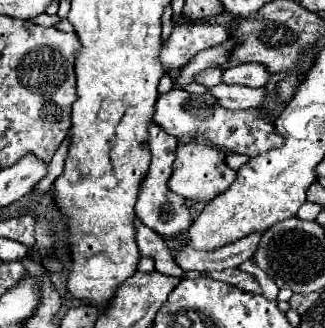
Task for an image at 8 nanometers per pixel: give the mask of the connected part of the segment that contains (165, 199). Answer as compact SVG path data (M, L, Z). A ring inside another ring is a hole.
M151 123L149 127L149 149L153 153L151 157L151 167L147 177L143 179L141 191L139 191L139 199L135 205L137 217L143 225L147 225L149 229L153 229L159 235L175 235L175 233L183 233L189 229L189 225L193 225L193 217L187 205L185 197L179 197L177 193L173 193L167 187L167 181L171 177L171 165L175 159L175 149L177 149L177 139L163 133L161 129L157 129L155 123Z

